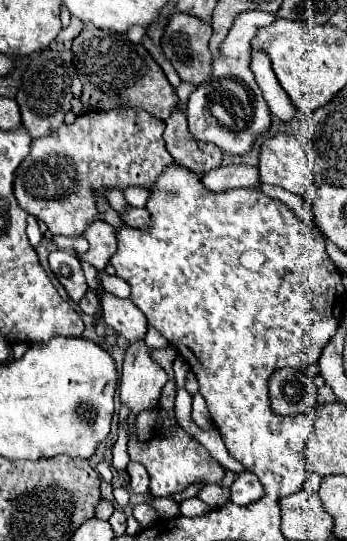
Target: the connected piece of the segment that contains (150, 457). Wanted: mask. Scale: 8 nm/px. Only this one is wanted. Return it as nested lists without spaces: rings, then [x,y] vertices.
[[[177,426],[175,434],[165,436],[157,432],[147,442],[141,442],[137,434],[129,440],[129,458],[143,462],[149,476],[151,476],[151,494],[153,496],[169,496],[175,492],[187,490],[193,482],[199,484],[221,484],[225,476],[225,468],[211,458],[211,454],[197,442],[185,428]]]

